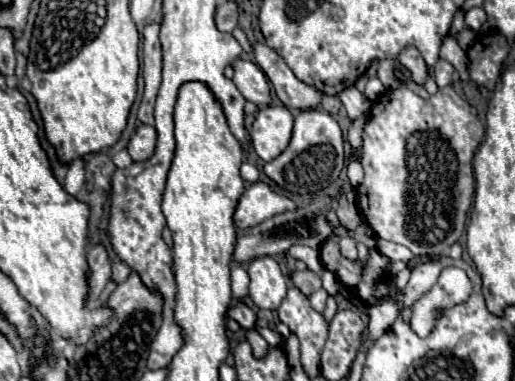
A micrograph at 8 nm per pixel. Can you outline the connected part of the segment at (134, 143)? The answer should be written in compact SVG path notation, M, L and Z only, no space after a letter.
M138 125L134 137L128 143L128 153L134 161L146 161L154 155L156 147L156 129L152 125Z

